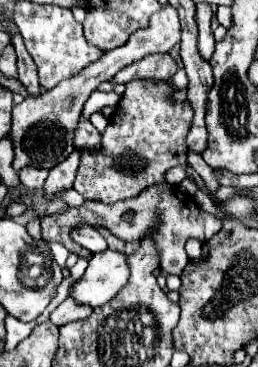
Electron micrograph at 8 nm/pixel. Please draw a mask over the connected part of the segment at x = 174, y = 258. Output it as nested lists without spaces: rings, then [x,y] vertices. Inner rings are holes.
[[[168,183],[152,185],[152,187],[144,189],[144,193],[136,195],[132,199],[118,201],[114,205],[88,201],[84,207],[70,207],[68,211],[52,213],[52,215],[40,219],[40,223],[42,223],[42,239],[44,241],[60,241],[62,245],[66,245],[66,249],[78,253],[78,257],[90,257],[90,251],[82,249],[80,245],[76,245],[70,239],[70,229],[78,223],[102,225],[124,241],[142,241],[144,235],[150,235],[152,231],[158,231],[156,235],[152,233],[150,237],[154,237],[154,245],[158,247],[156,251],[160,255],[160,269],[164,273],[170,273],[170,275],[180,275],[184,271],[186,263],[190,261],[186,251],[184,251],[184,243],[188,239],[194,237],[194,239],[204,243],[214,233],[218,233],[222,229],[222,221],[218,217],[214,217],[212,213],[202,211],[190,195],[182,193],[178,187],[172,187]]]

